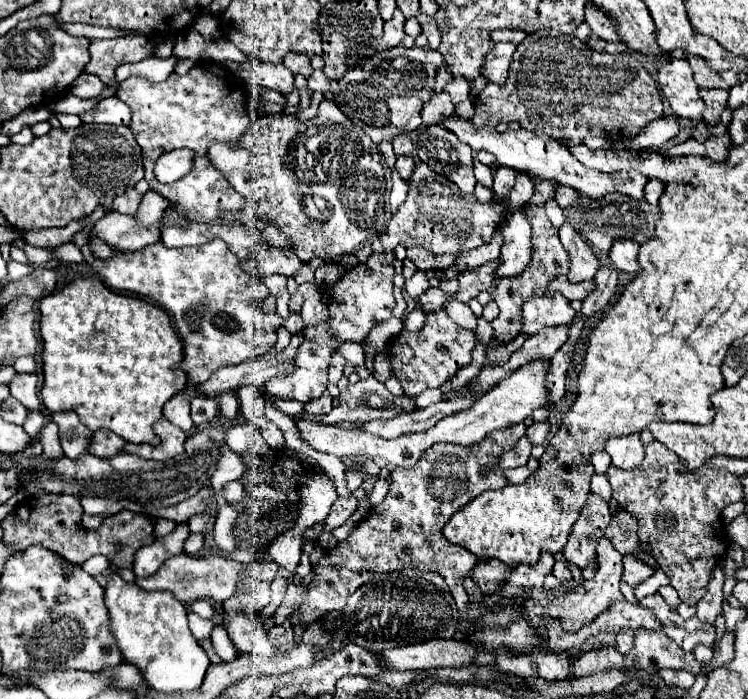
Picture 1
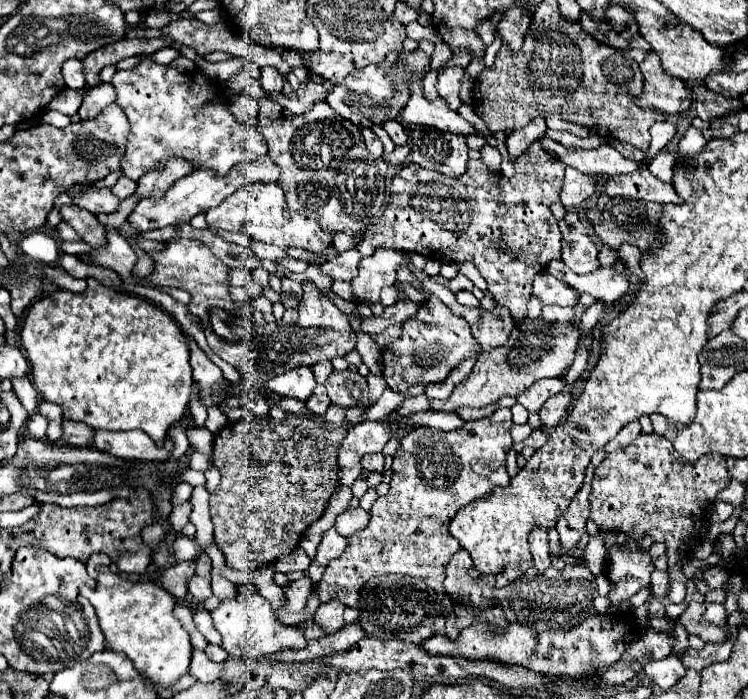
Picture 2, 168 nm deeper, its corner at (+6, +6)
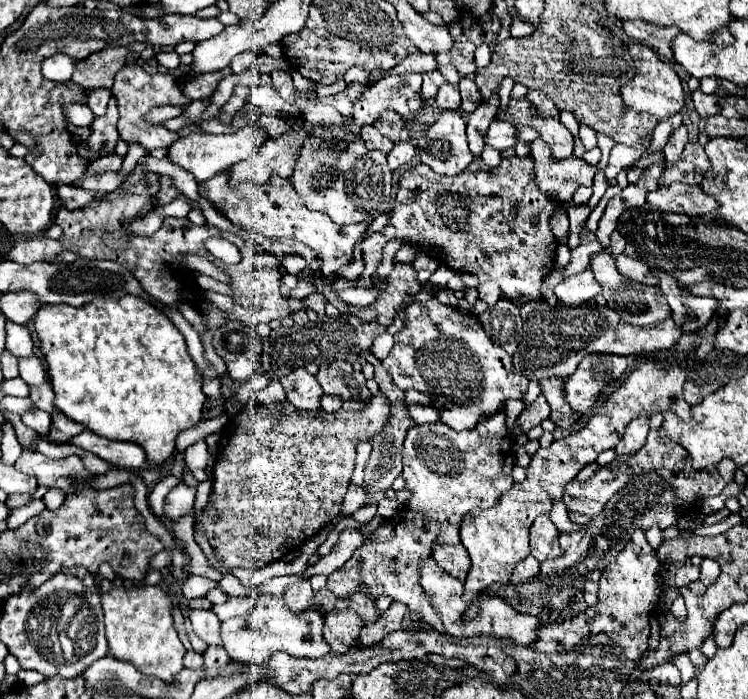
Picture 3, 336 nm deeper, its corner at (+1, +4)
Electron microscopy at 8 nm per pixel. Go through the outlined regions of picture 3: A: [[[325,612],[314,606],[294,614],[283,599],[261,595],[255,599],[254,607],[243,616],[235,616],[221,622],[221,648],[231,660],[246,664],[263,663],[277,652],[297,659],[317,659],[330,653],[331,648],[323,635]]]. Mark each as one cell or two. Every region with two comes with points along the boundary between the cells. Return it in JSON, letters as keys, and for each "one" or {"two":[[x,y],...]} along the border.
{"A":"one"}

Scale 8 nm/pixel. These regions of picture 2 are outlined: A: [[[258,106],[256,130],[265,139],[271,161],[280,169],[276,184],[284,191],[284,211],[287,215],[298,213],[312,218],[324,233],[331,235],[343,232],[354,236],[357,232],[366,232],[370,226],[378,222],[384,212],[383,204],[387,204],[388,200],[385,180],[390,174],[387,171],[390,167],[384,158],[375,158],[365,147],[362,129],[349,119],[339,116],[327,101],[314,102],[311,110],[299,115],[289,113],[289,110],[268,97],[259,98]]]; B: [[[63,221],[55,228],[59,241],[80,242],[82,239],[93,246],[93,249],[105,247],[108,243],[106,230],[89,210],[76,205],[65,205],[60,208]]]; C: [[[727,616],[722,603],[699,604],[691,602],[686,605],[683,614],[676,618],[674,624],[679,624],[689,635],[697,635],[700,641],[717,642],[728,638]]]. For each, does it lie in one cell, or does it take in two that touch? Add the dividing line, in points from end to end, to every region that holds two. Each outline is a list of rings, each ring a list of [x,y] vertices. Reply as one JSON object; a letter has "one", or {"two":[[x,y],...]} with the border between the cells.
{"A":"one","B":{"two":[[63,221],[66,221],[82,238]]},"C":"one"}

